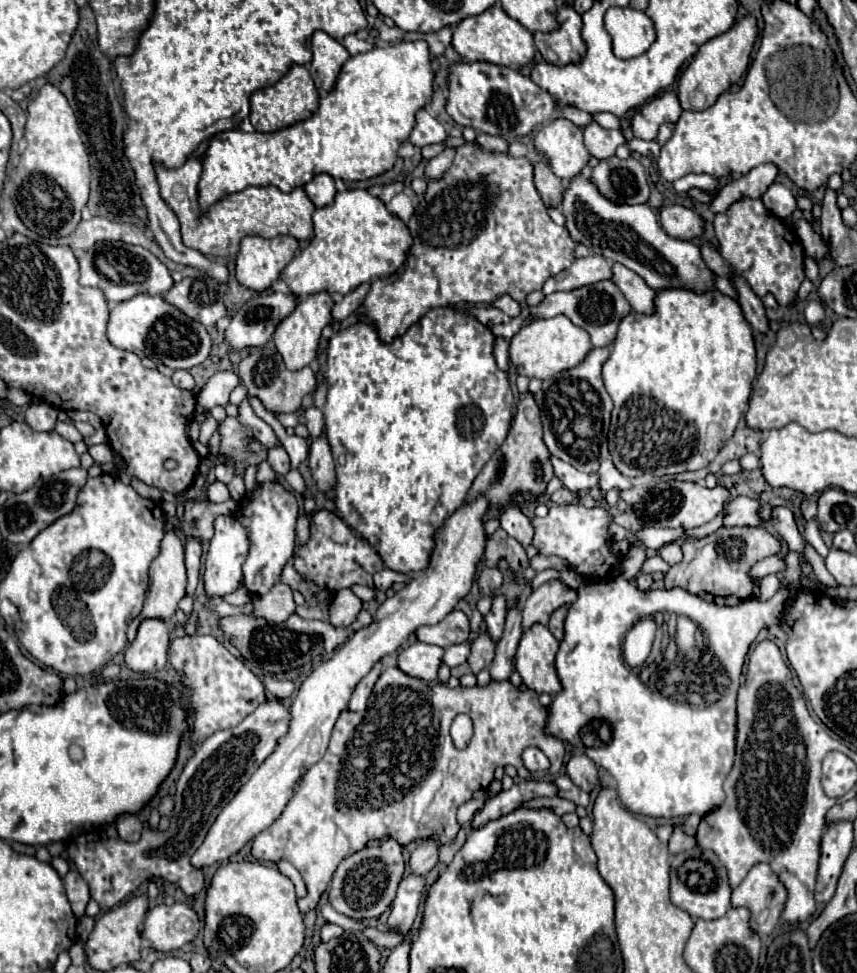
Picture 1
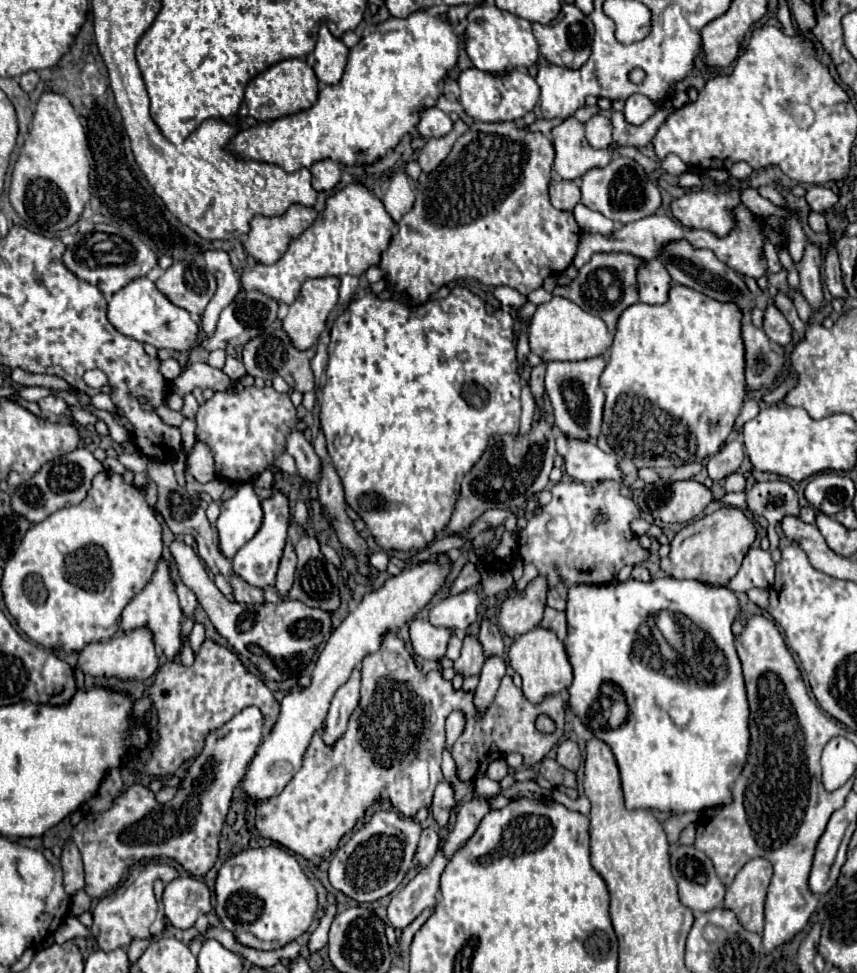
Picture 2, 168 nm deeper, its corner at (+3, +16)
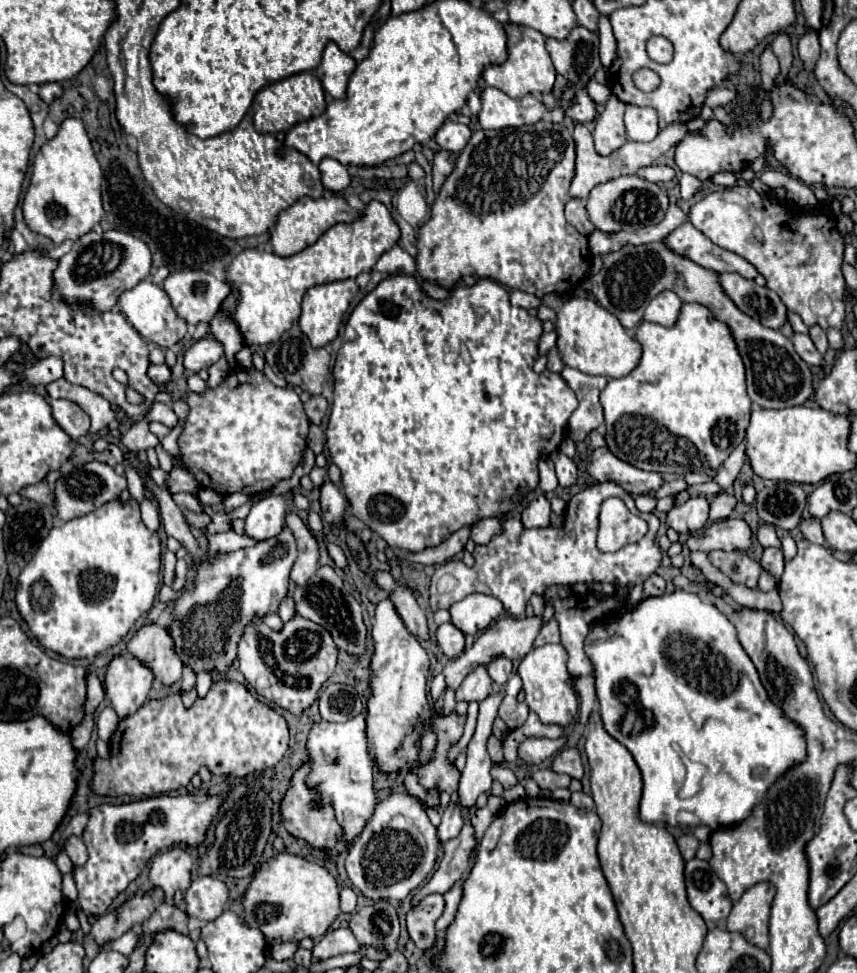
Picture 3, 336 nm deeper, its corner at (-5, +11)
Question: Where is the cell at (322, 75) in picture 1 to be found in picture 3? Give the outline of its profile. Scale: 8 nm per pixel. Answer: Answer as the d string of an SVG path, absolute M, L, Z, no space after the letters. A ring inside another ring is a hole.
M330 41L324 49L322 63L318 67L318 79L334 99L340 99L346 93L346 85L354 67L356 61L348 53L340 51L340 47L334 41Z

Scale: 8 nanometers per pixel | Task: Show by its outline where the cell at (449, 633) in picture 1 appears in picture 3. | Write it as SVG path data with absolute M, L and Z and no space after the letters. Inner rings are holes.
M472 593L450 607L452 625L456 625L466 635L476 635L484 631L502 613L502 601L494 595Z

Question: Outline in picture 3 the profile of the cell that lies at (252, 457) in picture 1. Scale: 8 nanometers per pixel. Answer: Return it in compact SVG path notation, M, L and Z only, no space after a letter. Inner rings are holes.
M234 369L216 389L206 389L204 395L188 393L186 399L190 405L190 415L178 439L182 453L180 461L200 481L202 487L214 489L220 495L230 495L236 491L256 495L270 489L274 483L292 477L294 467L298 465L306 447L310 425L302 401L294 389L274 387L260 371L248 373L244 369Z

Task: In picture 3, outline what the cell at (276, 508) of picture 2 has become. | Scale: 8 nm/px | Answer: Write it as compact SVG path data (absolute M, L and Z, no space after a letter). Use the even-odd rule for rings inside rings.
M284 527L280 535L254 547L220 553L214 561L204 557L200 565L190 563L186 583L196 581L196 587L176 599L174 611L178 619L170 623L170 633L184 665L190 665L196 673L202 669L218 669L218 673L226 673L228 665L236 661L236 643L244 625L248 625L256 613L276 613L280 601L286 597L294 561L296 541L292 531Z

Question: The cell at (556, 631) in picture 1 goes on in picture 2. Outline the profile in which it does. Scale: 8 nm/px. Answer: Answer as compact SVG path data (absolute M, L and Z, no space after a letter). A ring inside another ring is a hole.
M546 608L540 626L552 630L560 640L566 640L566 614L564 612L558 612L554 608Z

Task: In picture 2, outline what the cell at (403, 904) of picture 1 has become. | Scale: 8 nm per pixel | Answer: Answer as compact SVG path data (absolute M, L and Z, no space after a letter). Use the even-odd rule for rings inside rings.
M432 824L428 828L422 830L422 836L420 836L420 844L418 844L418 850L416 850L416 860L420 866L426 866L432 856L438 852L438 846L440 846L440 836L438 836L438 828Z

